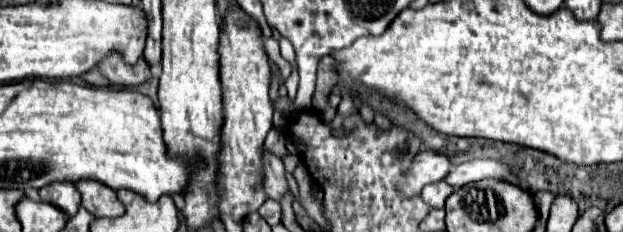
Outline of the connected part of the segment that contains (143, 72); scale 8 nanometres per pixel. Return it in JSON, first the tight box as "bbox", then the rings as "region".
{"bbox":[95,51,151,87],"region":[[[117,51],[107,53],[95,67],[105,79],[109,79],[111,85],[119,85],[119,87],[135,87],[141,85],[145,81],[151,79],[151,71],[147,61],[141,57],[135,65],[125,63],[123,55]]]}

